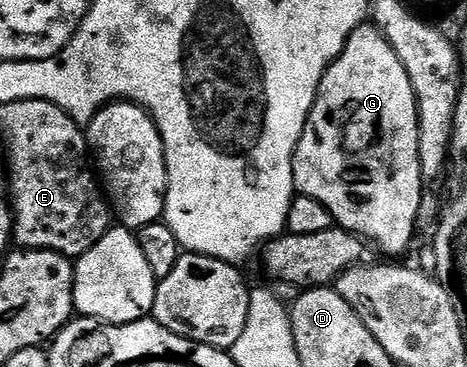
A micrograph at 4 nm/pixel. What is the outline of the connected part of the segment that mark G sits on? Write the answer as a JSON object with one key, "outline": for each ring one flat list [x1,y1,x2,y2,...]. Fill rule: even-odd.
{"outline":[[358,25,341,54,323,75,293,156,293,183,300,196,323,203,340,228,356,233,378,250,381,248,383,252,390,253,393,256,390,258,400,258,397,257,400,253,408,251,413,232,419,229,417,216,423,196,417,96,411,87,411,79,407,79,403,63,399,63,399,55,395,55,391,43,387,43,376,25]]}

